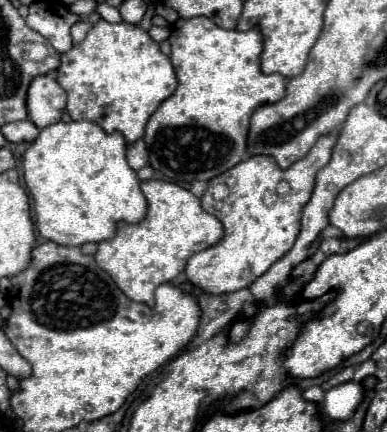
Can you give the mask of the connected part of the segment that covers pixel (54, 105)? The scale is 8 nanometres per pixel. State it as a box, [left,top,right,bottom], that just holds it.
[28,75,66,129]

